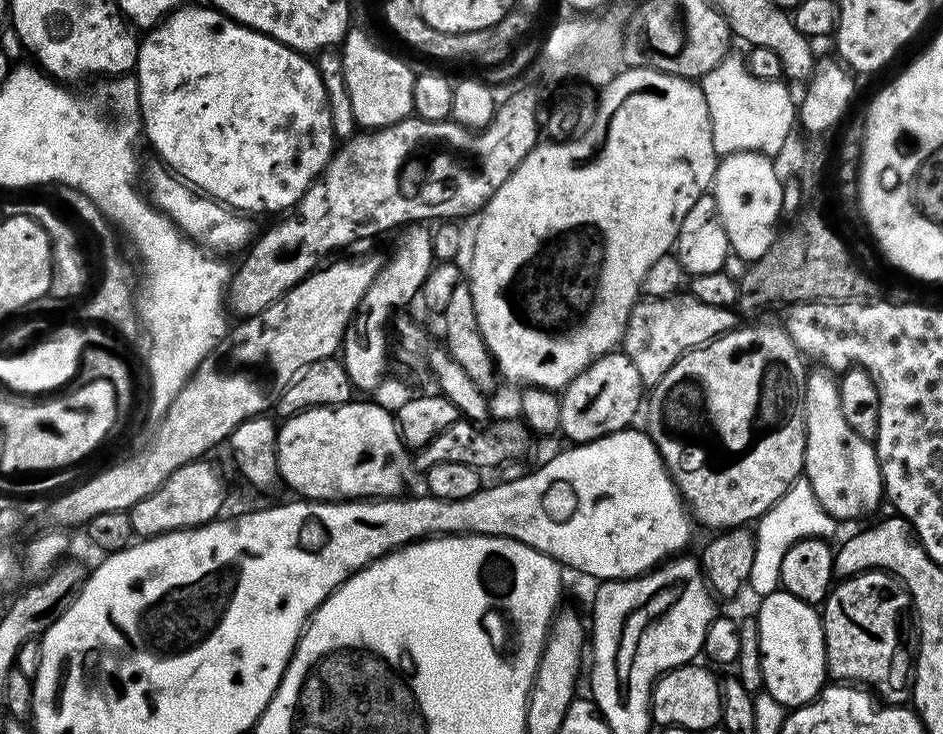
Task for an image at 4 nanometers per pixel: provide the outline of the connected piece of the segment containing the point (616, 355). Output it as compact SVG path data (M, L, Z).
M622 350L608 352L602 358L598 358L582 374L578 374L571 380L567 388L563 389L559 397L561 406L561 422L559 431L569 436L569 441L585 444L587 440L597 440L603 436L609 436L611 432L623 432L633 423L636 411L641 411L642 397L646 389L642 378L638 374L638 366L634 366L631 358Z

